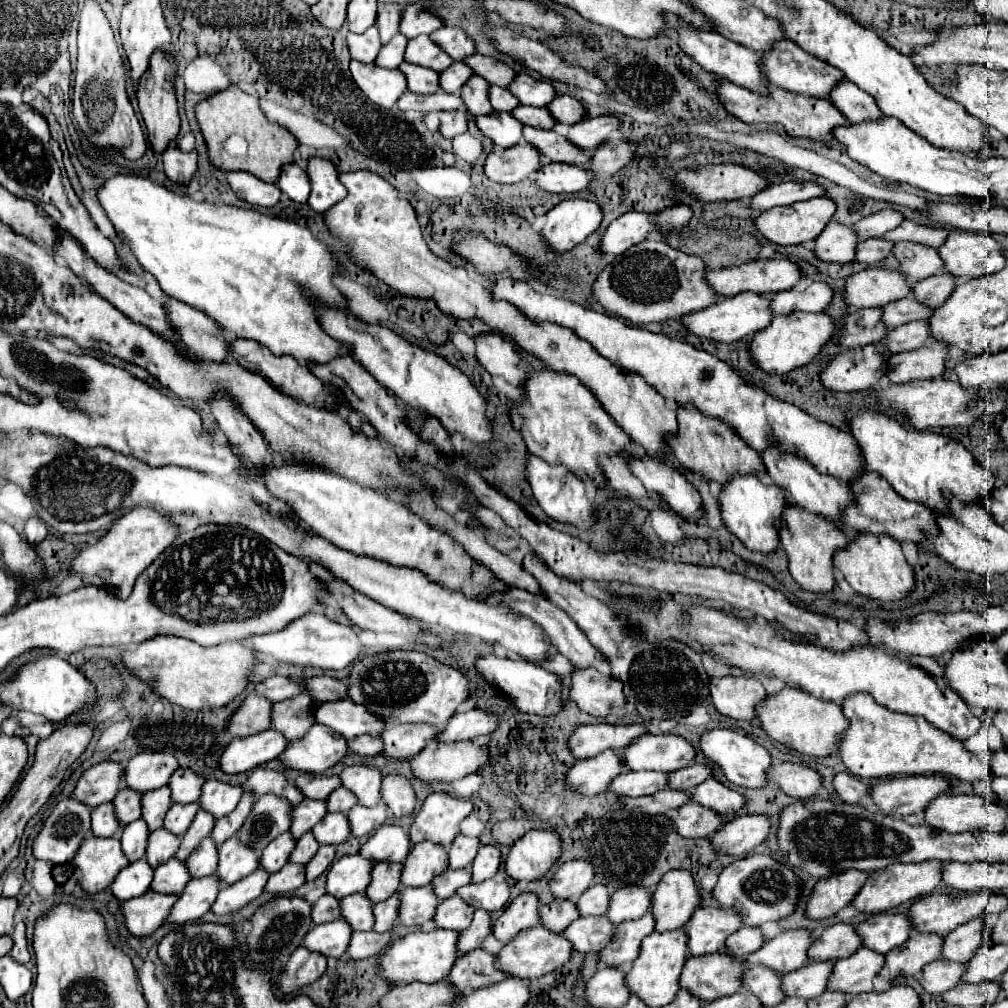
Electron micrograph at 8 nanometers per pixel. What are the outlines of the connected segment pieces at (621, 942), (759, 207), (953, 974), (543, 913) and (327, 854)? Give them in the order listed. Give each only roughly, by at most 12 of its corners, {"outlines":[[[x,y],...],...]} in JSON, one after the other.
{"outlines":[[[653,917],[621,923],[605,949],[603,967],[625,967],[653,931]],[[775,183],[747,199],[755,211],[823,195],[817,183]],[[937,959],[921,969],[921,987],[943,995],[961,979],[963,963]],[[567,899],[539,907],[539,921],[561,933],[579,915]],[[321,845],[305,865],[305,879],[317,879],[335,857],[335,847]]]}

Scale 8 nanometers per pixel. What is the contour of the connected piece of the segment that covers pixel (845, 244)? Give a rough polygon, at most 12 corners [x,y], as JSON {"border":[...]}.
{"border":[[829,221],[815,239],[815,257],[851,263],[857,235]]}

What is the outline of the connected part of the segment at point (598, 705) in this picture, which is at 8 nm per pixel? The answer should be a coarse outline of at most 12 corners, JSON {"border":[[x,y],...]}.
{"border":[[591,667],[571,673],[569,699],[597,717],[625,705],[621,683]]}

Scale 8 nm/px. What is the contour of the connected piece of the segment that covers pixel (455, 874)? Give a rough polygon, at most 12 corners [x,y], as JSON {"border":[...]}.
{"border":[[443,871],[433,879],[437,899],[471,881],[471,871]]}

